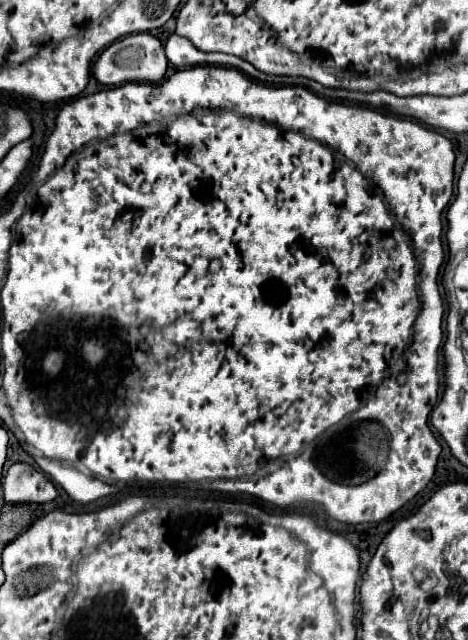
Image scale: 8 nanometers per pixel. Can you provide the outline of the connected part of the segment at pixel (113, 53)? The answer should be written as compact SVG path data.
M136 33L124 39L114 41L108 49L104 49L94 63L94 77L104 85L122 85L124 81L148 81L158 83L164 79L168 67L168 59L162 43L148 33Z

